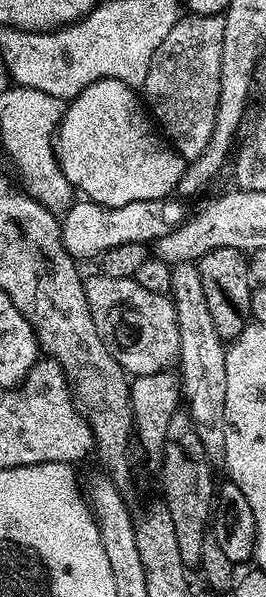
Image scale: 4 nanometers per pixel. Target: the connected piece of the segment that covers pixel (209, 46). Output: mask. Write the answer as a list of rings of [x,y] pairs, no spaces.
[[[181,16],[174,23],[174,31],[170,31],[170,35],[162,39],[158,51],[154,51],[150,71],[146,71],[143,100],[163,136],[188,163],[204,154],[216,127],[216,112],[220,106],[223,34],[223,16]]]

